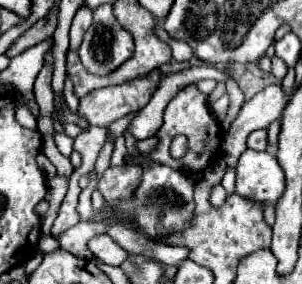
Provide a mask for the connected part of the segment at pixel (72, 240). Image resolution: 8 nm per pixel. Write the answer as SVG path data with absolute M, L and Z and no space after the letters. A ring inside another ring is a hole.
M77 224L59 236L59 244L63 250L71 252L73 256L91 260L87 242L89 242L89 238L93 238L95 234L101 234L101 232L105 232L103 224Z

